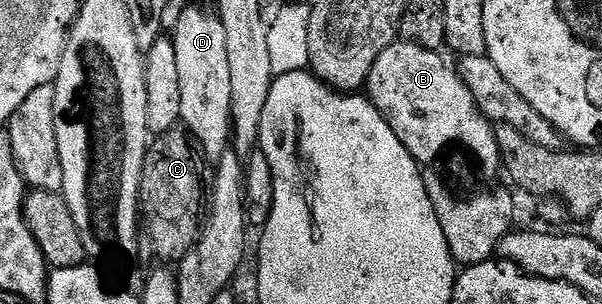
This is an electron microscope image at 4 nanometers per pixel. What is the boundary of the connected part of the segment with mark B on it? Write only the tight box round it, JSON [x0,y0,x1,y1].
[365,38,501,180]

